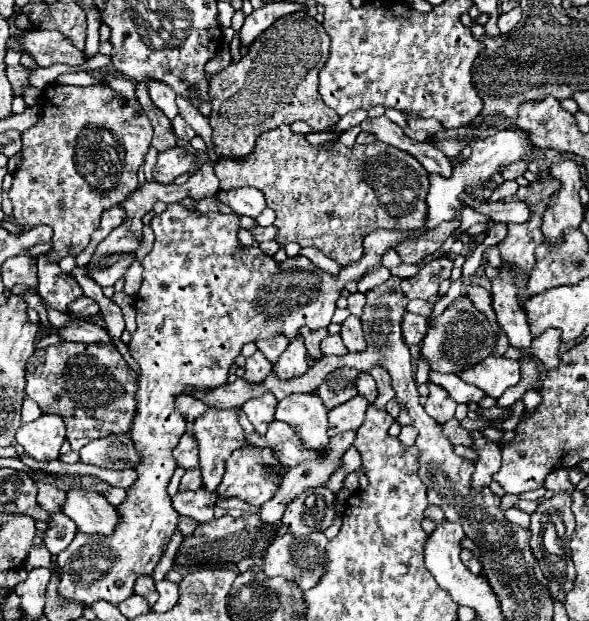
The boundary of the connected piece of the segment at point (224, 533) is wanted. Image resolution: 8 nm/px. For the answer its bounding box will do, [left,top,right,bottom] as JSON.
[175,514,279,570]

